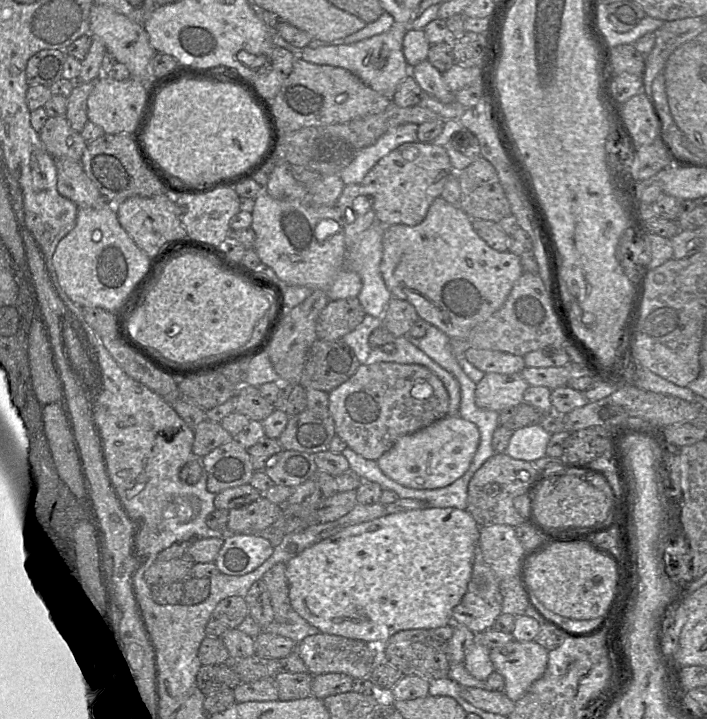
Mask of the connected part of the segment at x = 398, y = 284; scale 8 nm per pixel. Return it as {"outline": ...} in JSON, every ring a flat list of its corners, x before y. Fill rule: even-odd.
{"outline":[[437,197,424,220,415,226,384,226,380,272,392,298,412,304,419,315,450,338,466,339,477,324,501,308,513,285,523,274,520,256,491,248,473,229,471,218,460,208]]}

